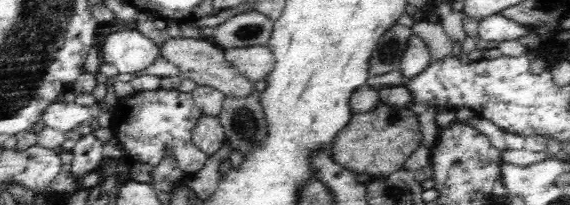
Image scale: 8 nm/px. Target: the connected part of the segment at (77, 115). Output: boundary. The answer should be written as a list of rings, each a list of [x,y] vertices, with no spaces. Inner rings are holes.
[[[57,100],[50,103],[44,112],[41,121],[45,123],[45,126],[53,127],[63,134],[66,134],[67,131],[79,129],[87,118],[95,118],[100,115],[102,120],[107,122],[113,117],[112,114],[101,110],[97,101],[95,105],[85,107],[77,105],[75,102],[68,103]]]

